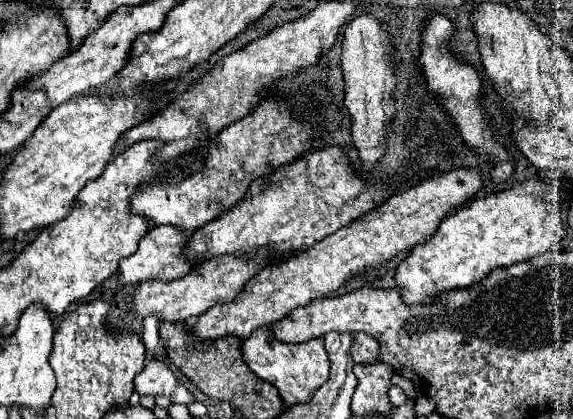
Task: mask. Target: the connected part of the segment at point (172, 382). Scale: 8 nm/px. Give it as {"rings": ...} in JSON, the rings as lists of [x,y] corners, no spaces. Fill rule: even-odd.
{"rings":[[[150,360],[150,362],[146,362],[144,370],[140,374],[136,374],[134,386],[140,394],[152,394],[152,396],[166,394],[166,396],[170,396],[170,392],[176,386],[176,376],[166,362]]]}

